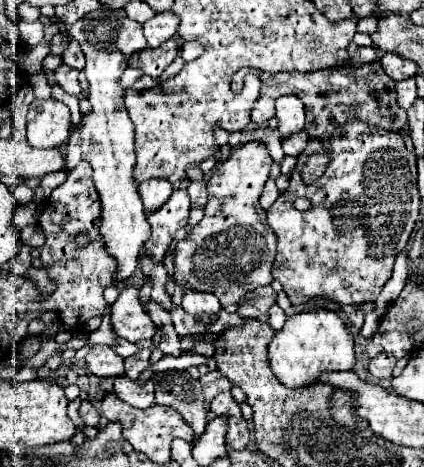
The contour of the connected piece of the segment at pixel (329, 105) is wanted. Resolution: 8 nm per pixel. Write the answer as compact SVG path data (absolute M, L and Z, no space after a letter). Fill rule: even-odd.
M378 61L334 67L332 71L308 71L308 75L300 71L284 71L280 75L268 75L260 71L258 79L262 81L262 89L250 109L250 117L258 125L272 119L274 101L280 95L290 93L300 97L306 107L306 133L312 137L320 137L322 141L328 141L326 135L336 127L342 127L352 117L376 127L384 127L388 131L400 131L406 125L406 111L396 103L396 83L384 73Z

